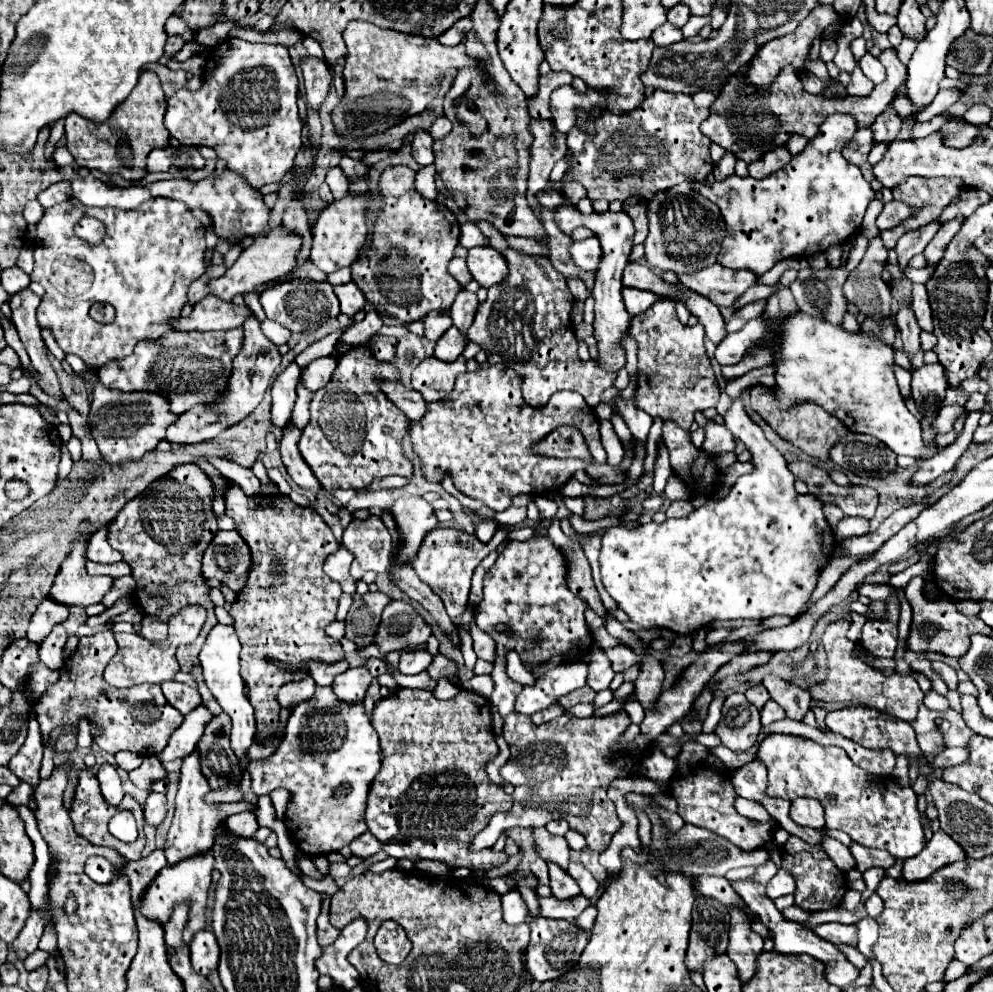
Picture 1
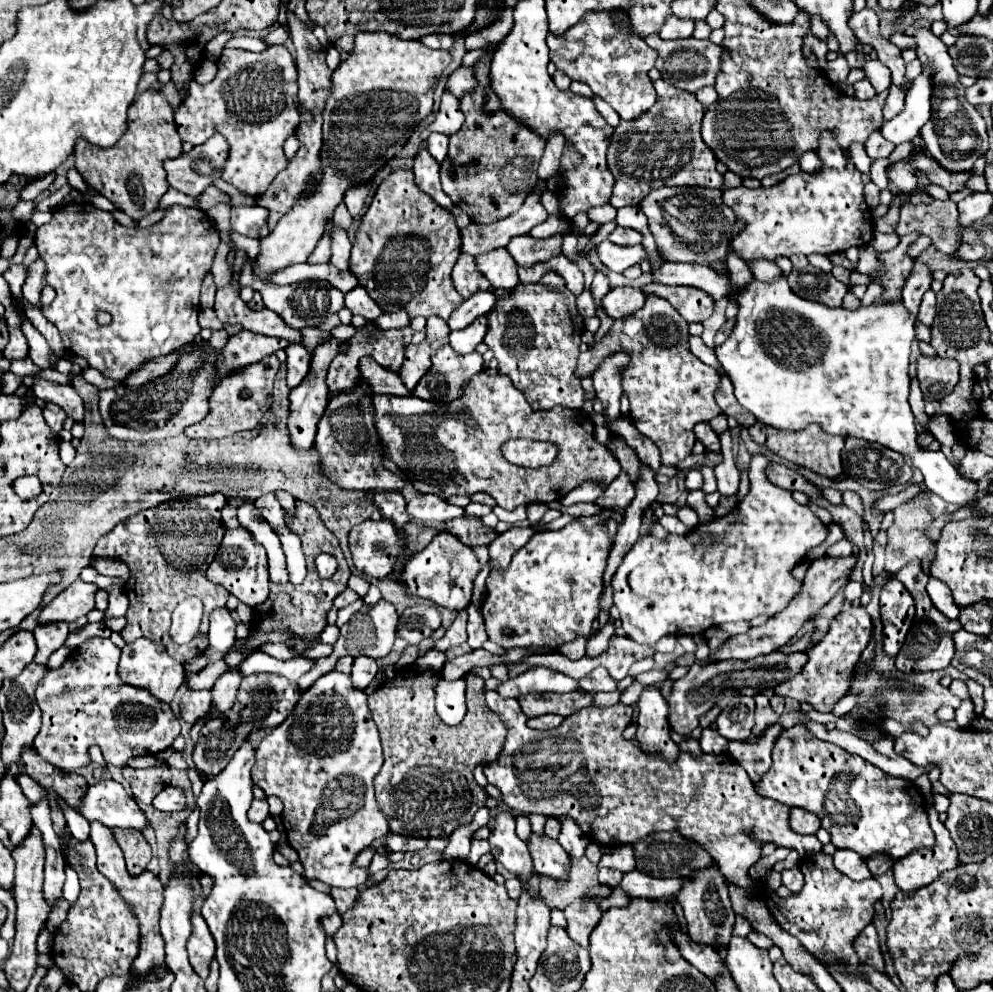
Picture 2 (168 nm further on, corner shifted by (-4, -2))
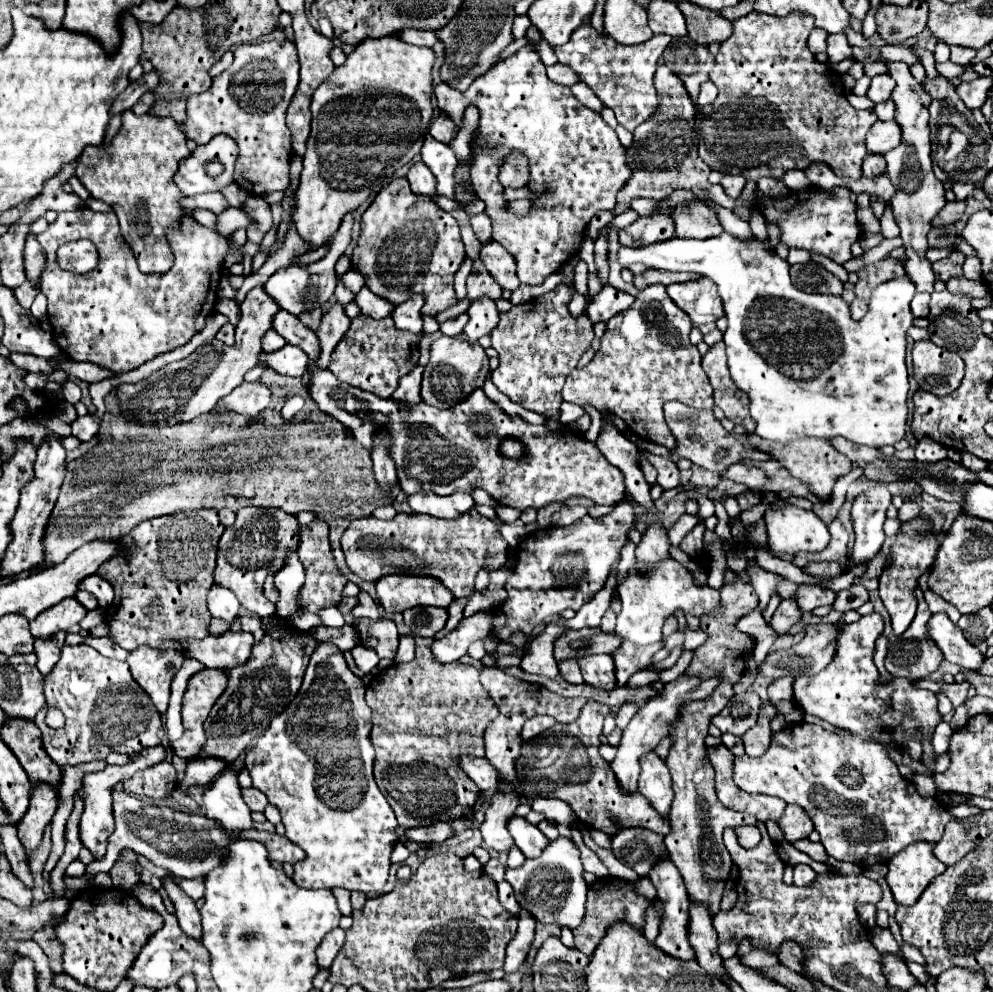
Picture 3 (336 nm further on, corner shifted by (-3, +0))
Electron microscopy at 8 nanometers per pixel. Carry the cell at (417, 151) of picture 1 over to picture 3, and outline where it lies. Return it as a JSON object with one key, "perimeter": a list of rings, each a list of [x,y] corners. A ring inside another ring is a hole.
{"perimeter":[[[414,162],[412,168],[408,170],[406,178],[408,178],[414,194],[424,194],[428,198],[438,196],[436,178],[432,176],[432,172],[428,172],[428,166],[424,162]]]}

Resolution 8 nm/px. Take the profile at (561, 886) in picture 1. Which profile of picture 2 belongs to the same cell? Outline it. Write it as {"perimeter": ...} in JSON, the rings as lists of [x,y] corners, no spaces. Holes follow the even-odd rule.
{"perimeter":[[[531,832],[527,846],[529,846],[529,852],[531,852],[535,872],[551,876],[559,882],[567,880],[569,854],[563,850],[563,846],[557,840]]]}

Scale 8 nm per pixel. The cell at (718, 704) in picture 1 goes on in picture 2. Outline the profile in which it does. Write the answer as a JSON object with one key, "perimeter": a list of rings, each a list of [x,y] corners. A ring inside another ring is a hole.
{"perimeter":[[[704,729],[699,742],[703,753],[719,755],[727,752],[728,740],[722,737],[717,730]]]}

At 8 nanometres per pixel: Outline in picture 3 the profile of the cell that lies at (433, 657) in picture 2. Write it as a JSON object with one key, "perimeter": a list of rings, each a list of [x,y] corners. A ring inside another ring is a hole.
{"perimeter":[[[488,610],[462,618],[456,630],[452,630],[444,638],[432,642],[432,646],[430,646],[432,654],[442,664],[456,662],[458,658],[462,658],[468,652],[468,646],[474,640],[486,638],[490,634],[490,630],[492,630],[492,614]]]}

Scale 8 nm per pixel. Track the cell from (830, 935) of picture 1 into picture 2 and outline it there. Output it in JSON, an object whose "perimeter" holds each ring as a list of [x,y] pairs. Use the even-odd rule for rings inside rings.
{"perimeter":[[[873,924],[865,926],[865,930],[857,936],[857,956],[867,966],[873,966],[875,970],[885,974],[883,954],[881,954],[881,948],[879,948],[879,936],[877,936],[877,930],[875,930]]]}

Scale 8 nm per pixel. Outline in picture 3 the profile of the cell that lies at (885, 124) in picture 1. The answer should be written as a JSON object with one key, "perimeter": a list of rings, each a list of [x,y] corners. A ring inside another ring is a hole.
{"perimeter":[[[866,156],[864,164],[862,164],[862,170],[864,170],[866,178],[874,178],[874,176],[882,174],[886,170],[884,156]]]}

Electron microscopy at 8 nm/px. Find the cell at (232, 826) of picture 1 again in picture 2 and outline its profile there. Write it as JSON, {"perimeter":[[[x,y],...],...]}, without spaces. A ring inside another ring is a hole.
{"perimeter":[[[265,798],[263,800],[253,800],[253,804],[249,808],[249,818],[253,822],[259,822],[261,824],[267,816],[269,816],[269,804],[267,804],[267,800]]]}

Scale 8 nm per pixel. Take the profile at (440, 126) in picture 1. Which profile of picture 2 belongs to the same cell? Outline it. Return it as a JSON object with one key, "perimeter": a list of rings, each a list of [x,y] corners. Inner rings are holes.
{"perimeter":[[[433,132],[429,134],[427,142],[425,142],[425,148],[429,150],[429,154],[441,164],[447,156],[447,146],[449,146],[449,138],[445,134],[439,134],[439,132]]]}

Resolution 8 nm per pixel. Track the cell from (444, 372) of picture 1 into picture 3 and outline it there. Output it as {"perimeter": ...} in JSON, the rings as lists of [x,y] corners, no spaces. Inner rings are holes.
{"perimeter":[[[458,334],[454,338],[442,336],[432,344],[430,362],[426,364],[422,376],[422,400],[434,408],[452,408],[460,400],[464,400],[472,390],[480,388],[488,374],[488,356],[478,342],[470,344],[464,334]]]}

